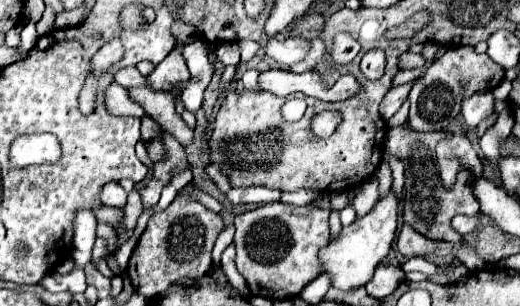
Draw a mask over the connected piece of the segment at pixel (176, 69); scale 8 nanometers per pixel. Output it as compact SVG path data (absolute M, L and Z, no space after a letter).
M177 42L177 46L171 50L171 54L165 60L161 60L155 66L155 70L147 76L153 90L173 92L173 94L181 92L181 88L177 88L175 84L185 82L189 78L189 68L187 68L181 52L183 52L183 44Z

